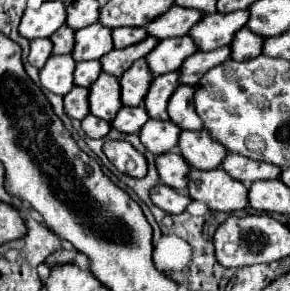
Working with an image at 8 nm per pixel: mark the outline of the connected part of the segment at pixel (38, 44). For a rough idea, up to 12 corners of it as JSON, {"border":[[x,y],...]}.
{"border":[[48,38],[30,42],[28,62],[38,70],[52,54]]}

